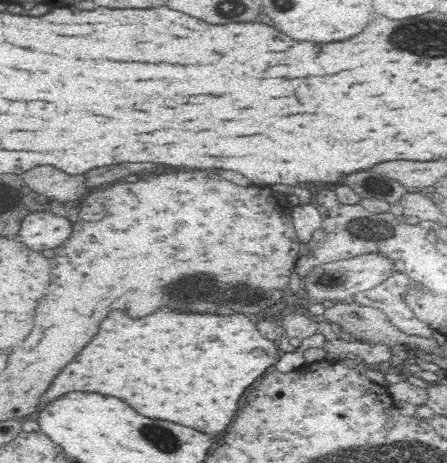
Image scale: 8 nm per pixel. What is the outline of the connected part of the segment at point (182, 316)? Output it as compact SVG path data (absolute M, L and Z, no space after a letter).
M162 307L140 319L130 319L126 311L112 311L106 321L102 321L98 335L52 380L50 387L40 396L35 413L40 411L42 403L58 399L68 391L86 390L122 397L122 401L146 417L174 421L202 429L204 433L222 431L232 421L244 389L250 387L262 373L271 370L279 360L278 340L266 339L256 328L257 321L254 319L254 316L241 311L184 313L172 307Z

